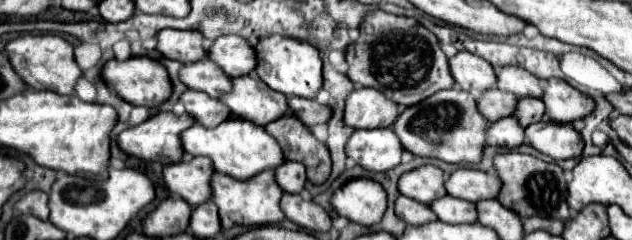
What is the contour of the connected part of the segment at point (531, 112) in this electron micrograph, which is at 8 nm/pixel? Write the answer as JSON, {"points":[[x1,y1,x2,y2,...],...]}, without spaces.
{"points":[[520,98,516,108,514,108,514,114,512,114,522,126,526,124,534,124,538,120,542,120,544,116,544,104,540,98]]}

